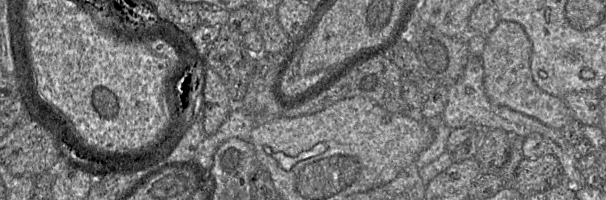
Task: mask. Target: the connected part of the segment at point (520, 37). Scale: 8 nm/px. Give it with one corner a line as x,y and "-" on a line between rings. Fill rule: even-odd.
500,20
496,28
486,36
486,44
481,55
486,95
496,106
509,108
532,117
548,127
561,131
574,120
573,114
563,98
550,95
537,86
531,72
531,55
532,45
523,27
516,22

